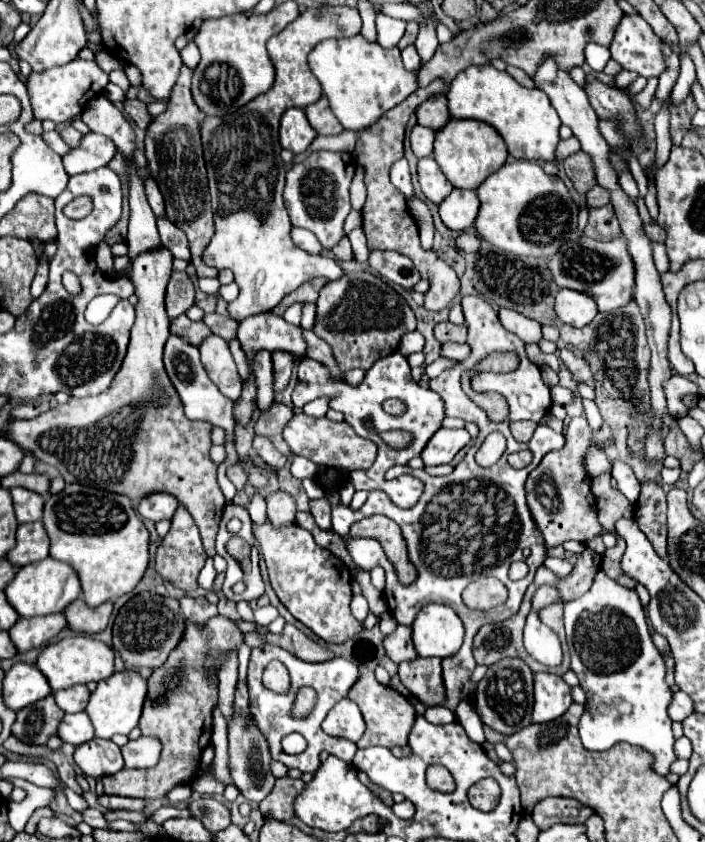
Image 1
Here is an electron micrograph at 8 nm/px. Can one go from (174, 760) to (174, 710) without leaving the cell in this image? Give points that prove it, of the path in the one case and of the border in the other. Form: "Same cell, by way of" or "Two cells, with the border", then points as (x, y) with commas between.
Same cell, by way of (173, 735)

